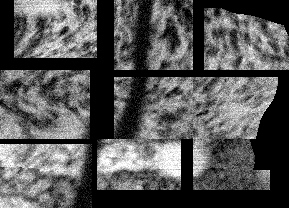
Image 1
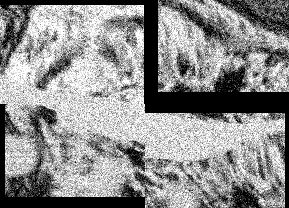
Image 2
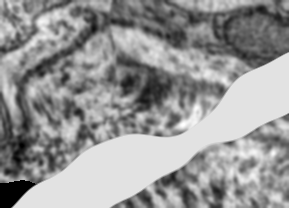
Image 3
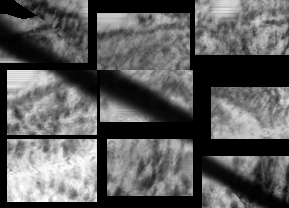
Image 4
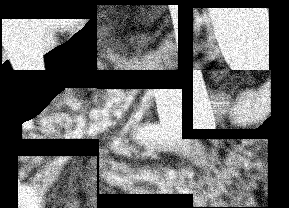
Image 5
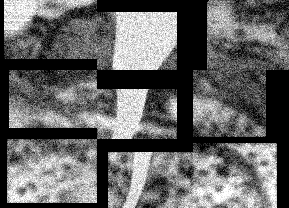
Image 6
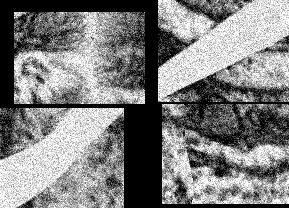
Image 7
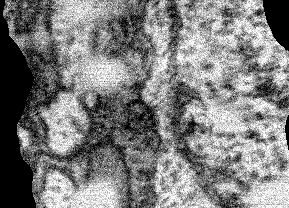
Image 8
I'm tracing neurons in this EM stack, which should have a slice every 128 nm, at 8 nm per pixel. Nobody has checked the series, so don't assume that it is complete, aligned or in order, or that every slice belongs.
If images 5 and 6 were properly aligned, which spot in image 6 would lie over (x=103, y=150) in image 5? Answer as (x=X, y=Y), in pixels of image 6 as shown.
(x=268, y=197)

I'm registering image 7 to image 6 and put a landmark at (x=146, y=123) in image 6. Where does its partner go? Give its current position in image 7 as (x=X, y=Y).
(x=120, y=79)

